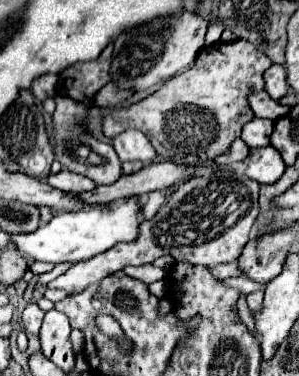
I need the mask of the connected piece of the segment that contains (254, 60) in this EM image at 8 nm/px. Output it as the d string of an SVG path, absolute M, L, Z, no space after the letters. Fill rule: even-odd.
M217 42L211 48L205 46L195 64L169 78L157 92L145 100L127 108L115 108L103 118L103 134L115 138L127 128L141 130L163 158L177 164L195 164L213 160L223 154L241 128L253 120L247 96L263 90L263 70L271 66L271 60L259 52L251 42Z

